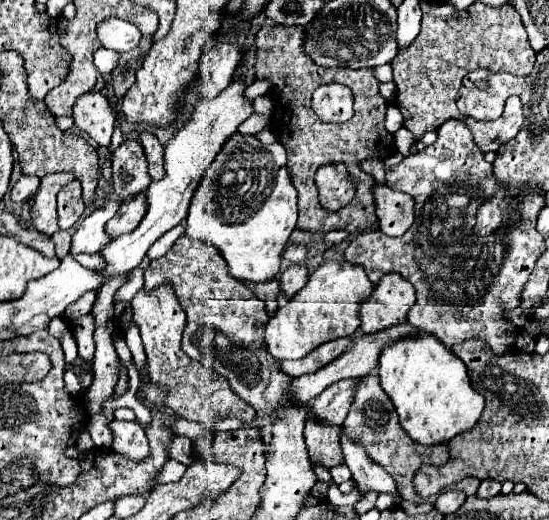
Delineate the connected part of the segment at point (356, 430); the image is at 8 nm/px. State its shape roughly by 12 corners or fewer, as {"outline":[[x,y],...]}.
{"outline":[[376,374],[358,380],[344,430],[386,468],[404,500],[426,502],[412,480],[448,462],[398,424]]}

